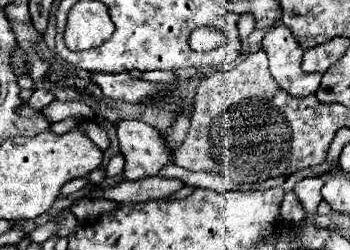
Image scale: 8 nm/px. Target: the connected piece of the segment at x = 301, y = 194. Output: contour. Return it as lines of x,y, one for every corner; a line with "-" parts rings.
310,177
310,179
302,179
300,183
296,183
294,195
302,203
306,217
316,213
316,207
322,201
322,195
320,195
322,185
324,185
324,181
320,177

